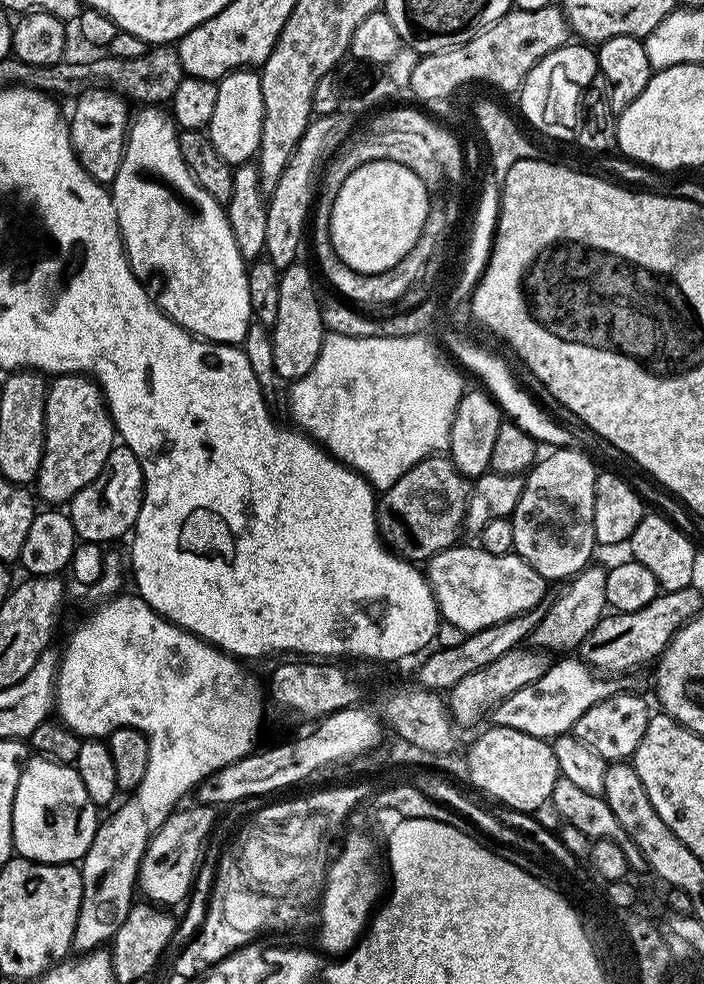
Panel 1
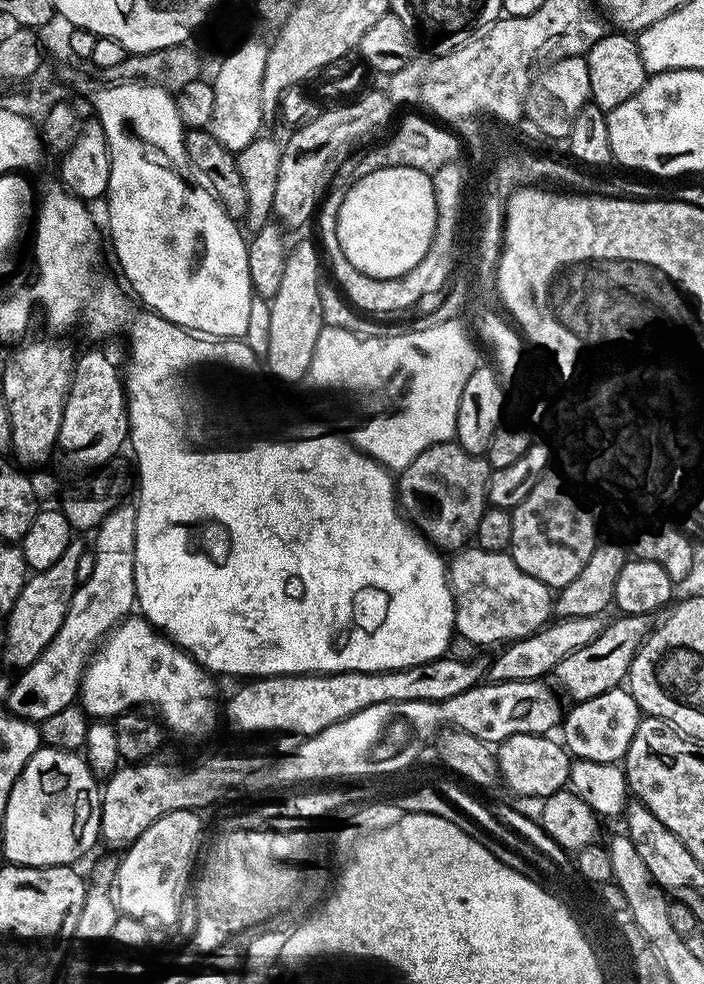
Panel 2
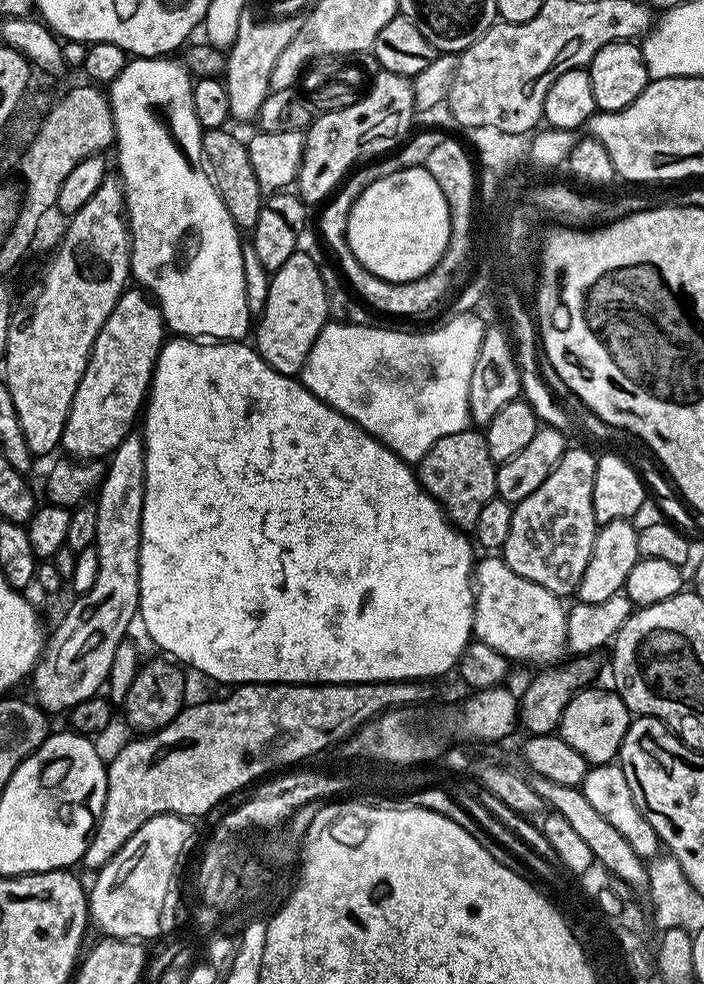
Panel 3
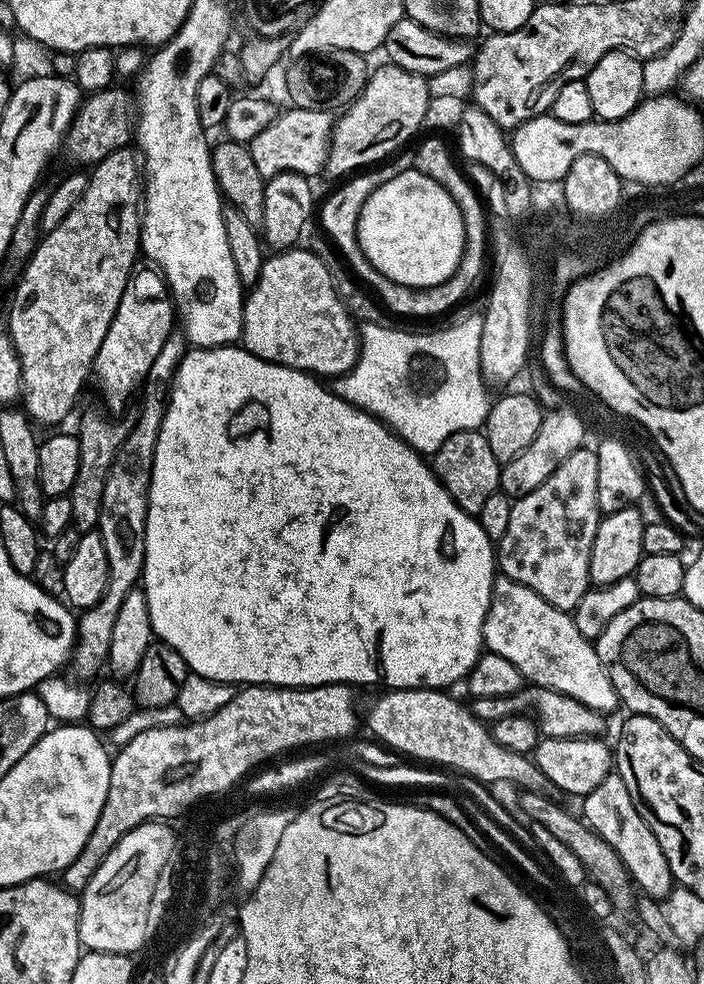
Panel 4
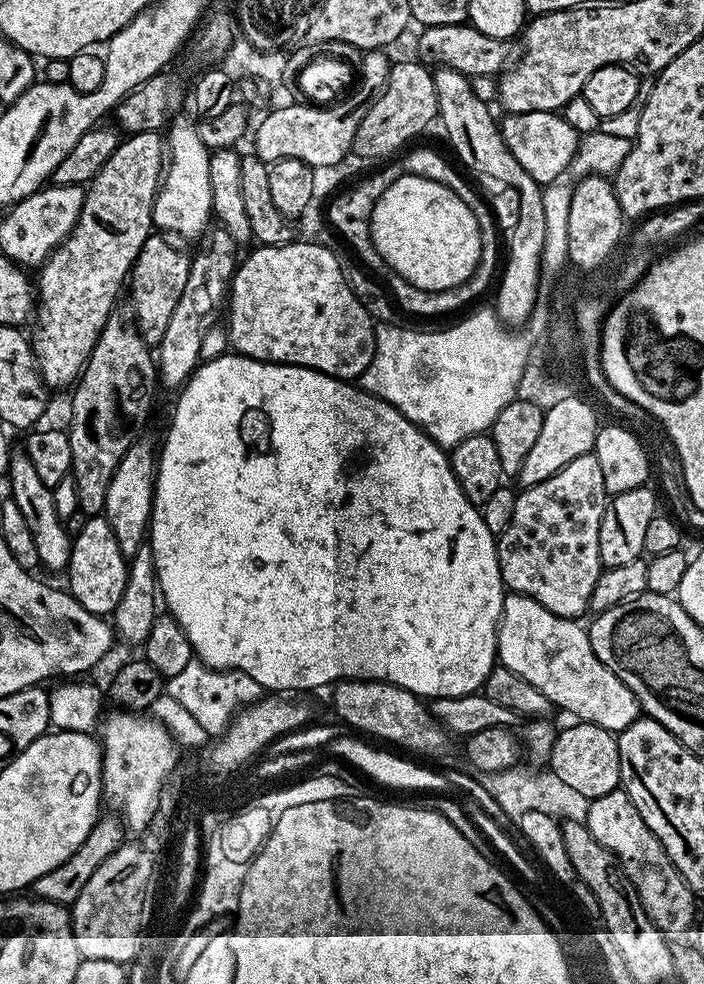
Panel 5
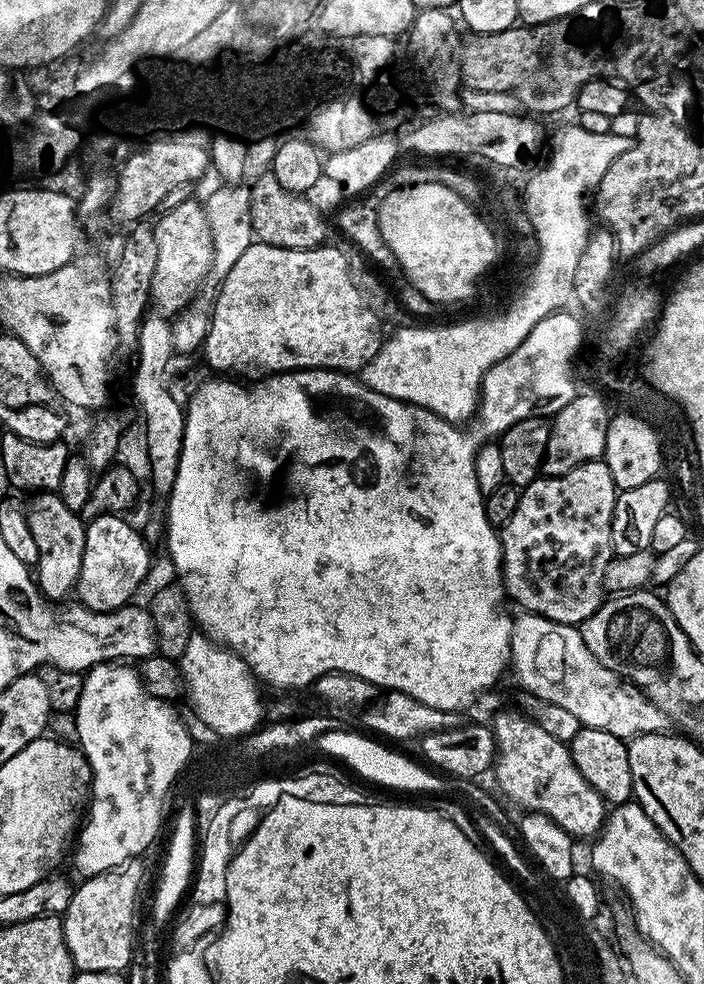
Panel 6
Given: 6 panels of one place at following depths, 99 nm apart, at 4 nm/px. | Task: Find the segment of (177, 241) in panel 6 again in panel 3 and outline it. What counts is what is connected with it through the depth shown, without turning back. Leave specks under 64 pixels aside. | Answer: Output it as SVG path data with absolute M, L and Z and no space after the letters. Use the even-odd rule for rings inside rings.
M129 287L118 298L118 302L114 306L114 310L110 314L110 318L106 318L106 322L102 326L102 330L98 334L98 338L92 347L92 353L88 359L86 370L82 374L82 378L78 382L78 390L74 390L74 398L70 406L70 414L66 418L66 426L64 427L64 439L62 441L62 448L69 457L75 458L81 462L91 462L101 458L111 457L112 451L119 446L121 442L128 436L129 432L133 431L135 422L137 423L138 417L141 415L142 409L148 399L148 389L152 387L152 372L156 369L156 359L160 353L160 347L163 346L166 339L166 325L164 316L160 312L160 308L153 301L152 297L147 292L141 290L139 287Z

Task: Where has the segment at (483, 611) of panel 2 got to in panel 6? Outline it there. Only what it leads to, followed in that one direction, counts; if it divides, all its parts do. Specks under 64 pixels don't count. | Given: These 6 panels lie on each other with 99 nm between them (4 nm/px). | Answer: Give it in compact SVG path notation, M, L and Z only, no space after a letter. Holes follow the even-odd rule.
M533 612L517 615L512 625L510 664L513 669L516 667L523 691L570 710L585 728L606 730L621 738L669 731L666 713L648 700L636 685L602 666L602 662L590 654L579 627L559 624Z

